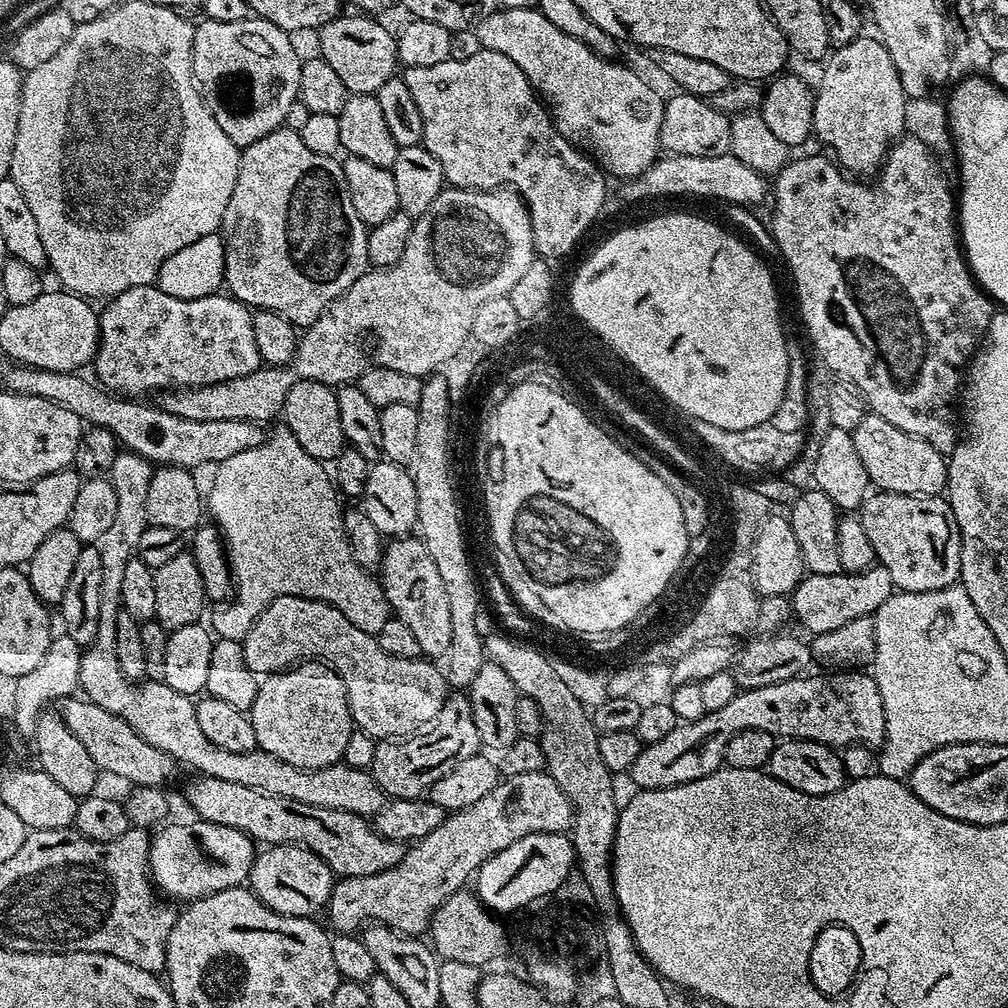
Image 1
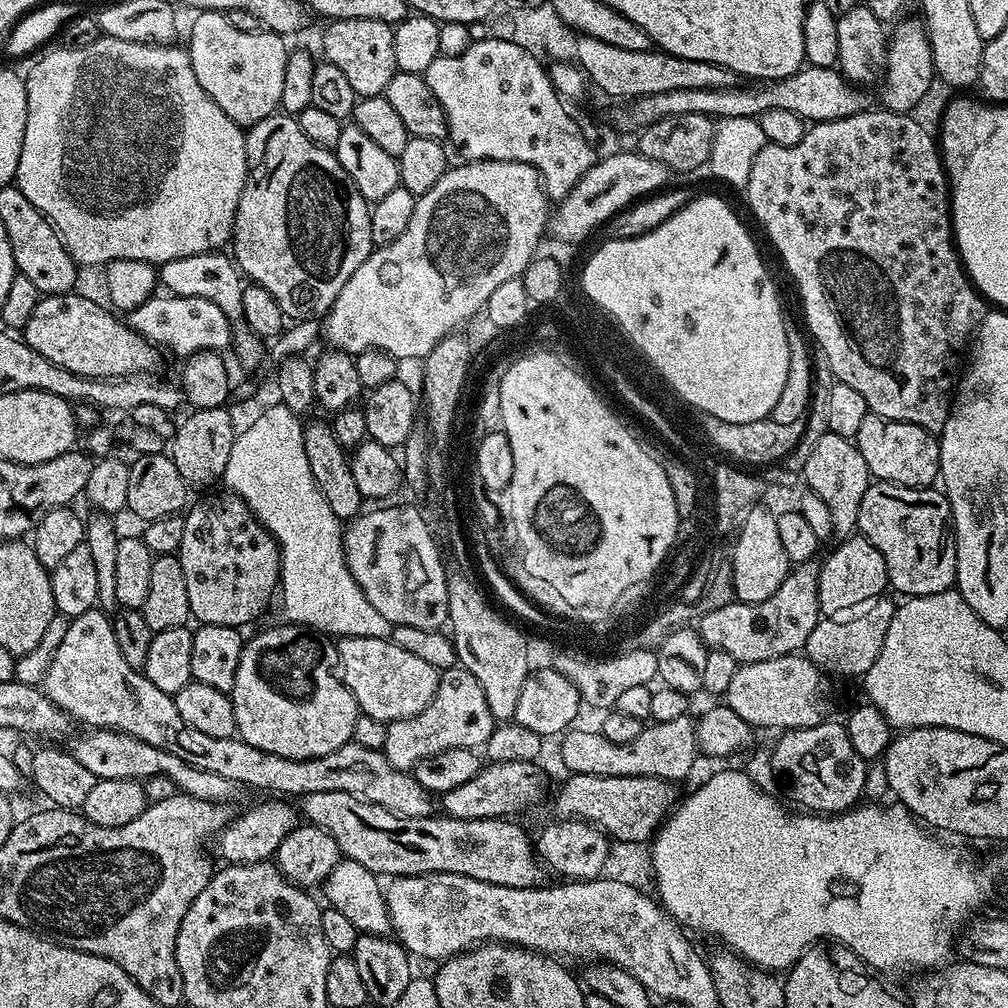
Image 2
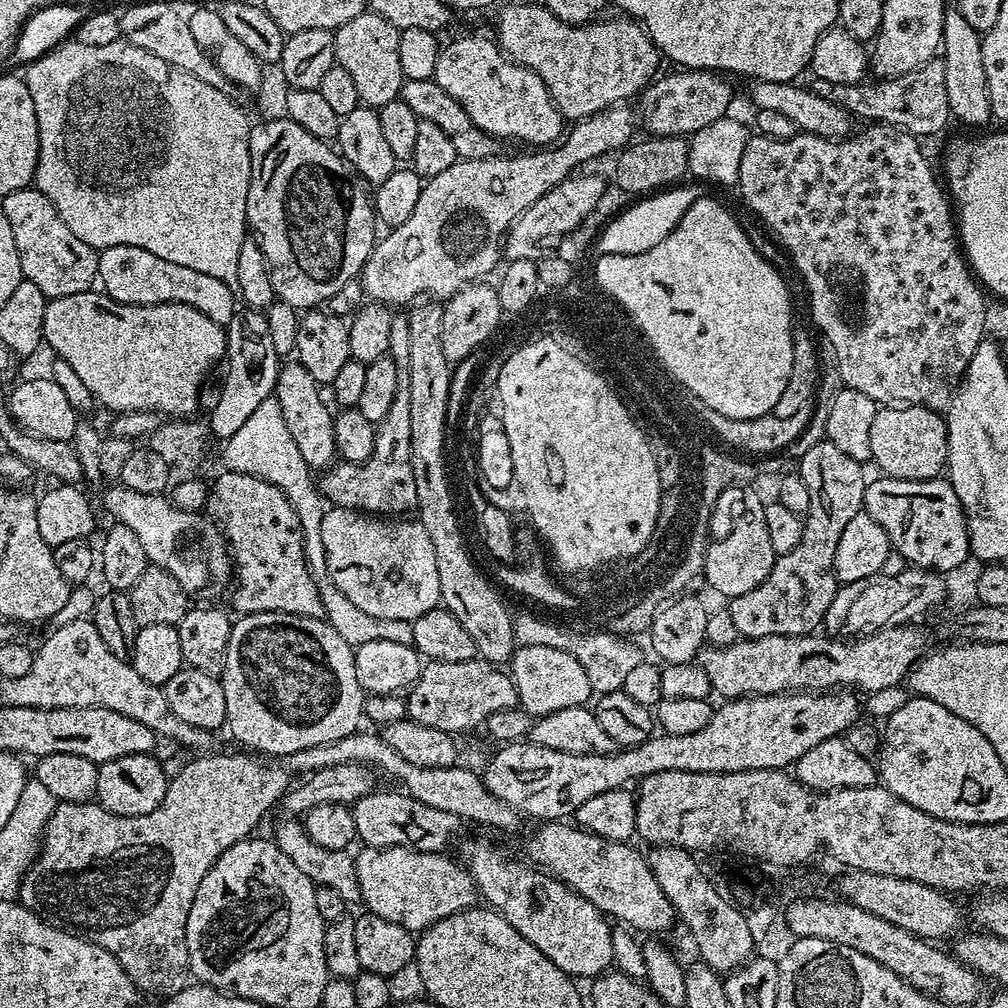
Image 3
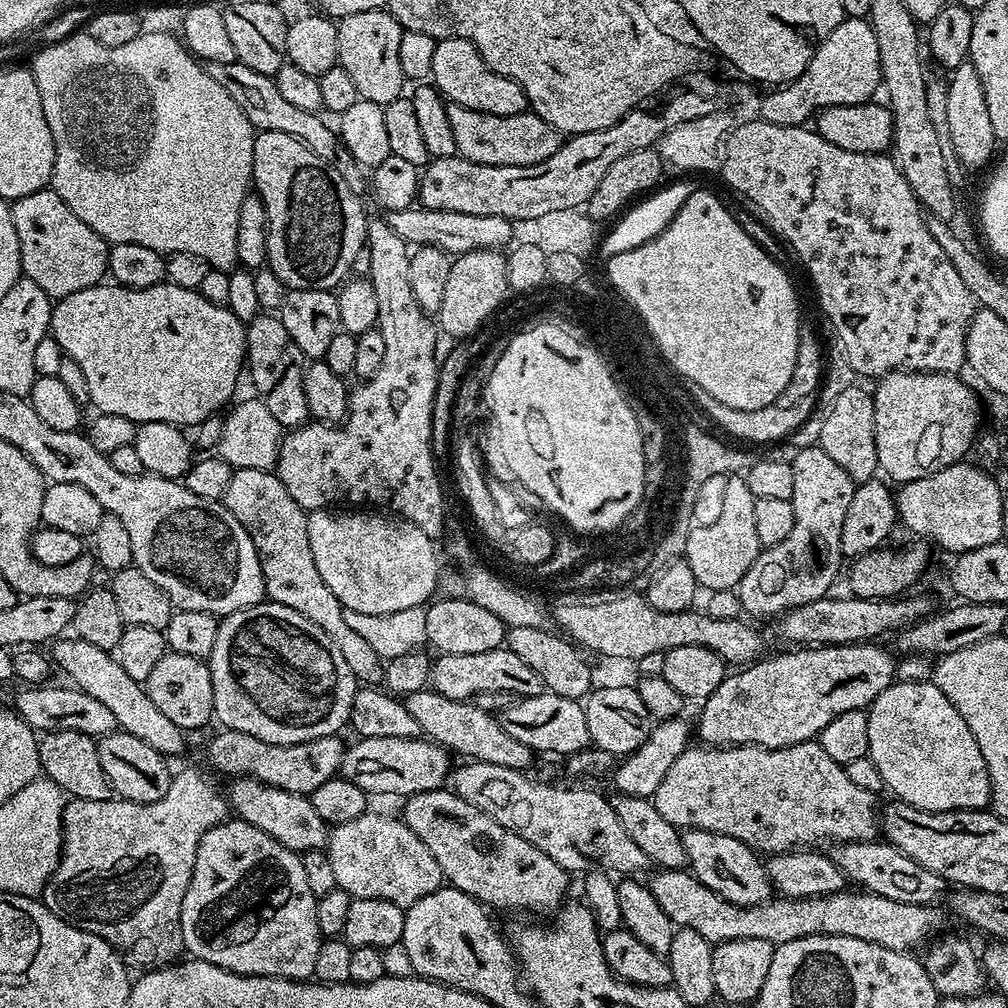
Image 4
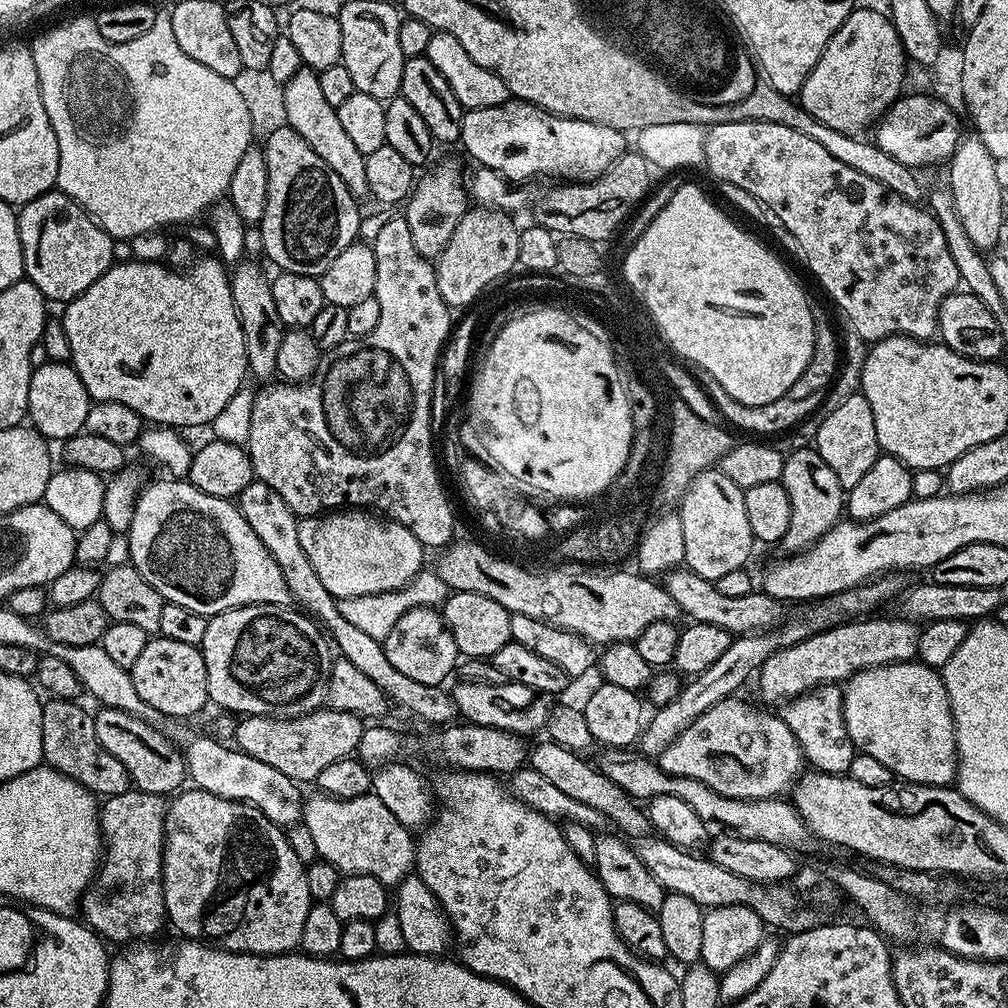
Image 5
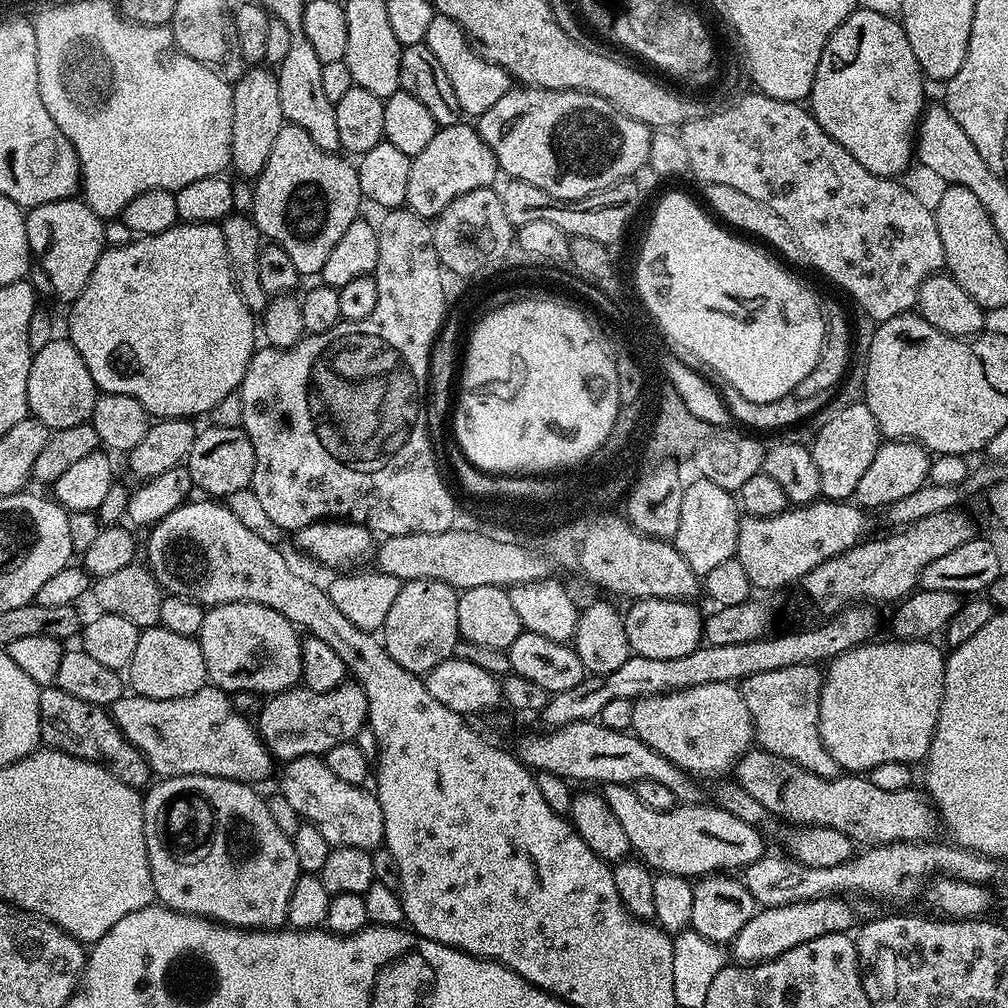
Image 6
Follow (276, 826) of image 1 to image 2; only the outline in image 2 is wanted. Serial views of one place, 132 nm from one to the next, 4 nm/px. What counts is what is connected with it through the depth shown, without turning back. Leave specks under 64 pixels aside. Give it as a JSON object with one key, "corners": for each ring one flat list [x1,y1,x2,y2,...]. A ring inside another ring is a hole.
{"corners":[[94,728,84,730,81,736,75,736,71,737,71,754,78,758,78,762,82,762,82,766,86,766,86,770,90,770,90,774,94,774,97,780,126,778,145,782,152,775,168,775,183,795,214,801,215,804,228,804,242,792,241,785,235,784,230,778,222,778,222,774,190,766,182,762,178,754,170,754,158,746,150,746,150,742,142,742,142,738,136,738,126,732,119,732,114,728],[338,790,305,796,298,808,307,823,317,824,338,842,341,857,362,862,380,878,449,872,511,888,535,888,545,883,545,869,538,863,533,837,508,818,463,820,443,814,402,818,374,802]]}

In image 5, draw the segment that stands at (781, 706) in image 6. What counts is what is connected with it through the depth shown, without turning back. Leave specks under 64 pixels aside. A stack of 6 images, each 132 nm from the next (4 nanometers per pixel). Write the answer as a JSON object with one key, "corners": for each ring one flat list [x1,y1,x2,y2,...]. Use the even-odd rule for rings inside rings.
{"corners":[[821,684,803,696,795,697,783,705,782,719,794,734,798,746,804,752,804,759,815,771,828,772,831,776,842,776,847,773,850,762,858,755,856,747,852,745,850,734,846,730,844,717,844,693,840,684]]}

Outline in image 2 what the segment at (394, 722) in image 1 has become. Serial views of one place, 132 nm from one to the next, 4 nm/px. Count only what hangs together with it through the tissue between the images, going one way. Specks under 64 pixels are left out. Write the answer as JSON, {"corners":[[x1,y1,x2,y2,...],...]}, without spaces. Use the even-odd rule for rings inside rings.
{"corners":[[341,636,335,646,344,685,352,691,357,709,365,716,385,722,414,718,414,714,426,710,438,690,438,669,402,650,391,639]]}

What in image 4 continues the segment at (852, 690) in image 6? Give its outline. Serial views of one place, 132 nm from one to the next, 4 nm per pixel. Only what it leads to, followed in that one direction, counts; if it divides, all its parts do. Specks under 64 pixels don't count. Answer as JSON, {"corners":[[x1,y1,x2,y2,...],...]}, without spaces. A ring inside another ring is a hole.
{"corners":[[896,680,886,690,882,690,882,694,878,694,878,698,874,698,874,702,868,705,866,711,868,713,868,721,870,722,868,756,874,762,874,766,878,766,878,774,882,774,885,789,889,793,892,791,896,795,893,797,899,803,909,804,918,810,926,810,927,812,957,812,958,810,974,810,978,812,987,809,991,805,992,783,990,782,988,767,986,766,986,758,982,758,982,750,978,750,978,742,974,738,974,734,970,734,970,726,966,726,966,718,962,718,962,714,958,714,958,710,954,710,950,698,946,698,946,694,942,694,942,690,938,690,935,682,927,680]]}

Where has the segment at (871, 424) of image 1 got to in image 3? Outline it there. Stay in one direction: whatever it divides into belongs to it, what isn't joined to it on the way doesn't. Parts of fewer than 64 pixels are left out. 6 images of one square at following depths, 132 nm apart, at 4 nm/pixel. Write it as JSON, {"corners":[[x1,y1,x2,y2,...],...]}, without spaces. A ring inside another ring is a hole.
{"corners":[[917,404,907,406,884,406,877,411,874,418,874,426,870,426,870,450,872,451,871,463,877,464,881,468,885,477,894,480,935,480,945,471,946,461,948,459,948,425,945,417,935,408,923,408]]}

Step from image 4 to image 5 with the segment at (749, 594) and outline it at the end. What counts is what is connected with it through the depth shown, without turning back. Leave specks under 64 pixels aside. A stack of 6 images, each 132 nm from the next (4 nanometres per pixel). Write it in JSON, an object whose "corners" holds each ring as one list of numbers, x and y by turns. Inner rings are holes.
{"corners":[[812,446,785,455,779,481,786,494,790,494,790,530,786,530,786,538,780,540,779,547,785,548,785,553,799,554,817,544,835,524,840,523,846,512,846,490,842,482,838,482,834,470,822,462]]}

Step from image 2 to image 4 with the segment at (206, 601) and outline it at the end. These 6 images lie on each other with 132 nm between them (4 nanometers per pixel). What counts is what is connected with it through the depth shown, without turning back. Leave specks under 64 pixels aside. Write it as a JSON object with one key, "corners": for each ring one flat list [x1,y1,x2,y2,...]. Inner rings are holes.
{"corners":[[266,468,235,469,230,478,230,486,226,486,226,494,222,503,230,510,230,514,234,514,234,518,238,518,238,522,242,522,246,534,250,534,250,542,254,542,254,550,262,566,267,599,274,604,290,606,290,610,298,610,298,614,310,618,310,622,314,622,314,626,318,626,318,630,322,630,322,634,326,634,330,642,338,646,338,651,342,654,342,659,346,661,346,666,350,666,350,674,354,674,357,681,367,682,372,686,379,685,382,680,380,656,374,654,373,648,352,627,346,626,344,621,346,609,340,605,338,598,334,598,334,590,330,590,330,586,322,582,322,574,318,574,318,566,314,566,314,553,310,551,308,512,302,506,298,506,294,498,290,498,290,490,282,486,275,471]]}

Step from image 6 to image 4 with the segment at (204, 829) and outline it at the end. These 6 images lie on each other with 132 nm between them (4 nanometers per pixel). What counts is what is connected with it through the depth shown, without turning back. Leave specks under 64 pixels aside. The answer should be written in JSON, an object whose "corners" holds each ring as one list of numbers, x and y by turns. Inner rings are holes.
{"corners":[[229,818,206,830,196,847,194,870,180,911,187,955,243,976,280,976,284,980,307,981,314,977,314,962,318,962,322,943,316,917,317,899,310,894,306,870,302,870,297,853,274,842,274,838,258,830,258,826]]}

